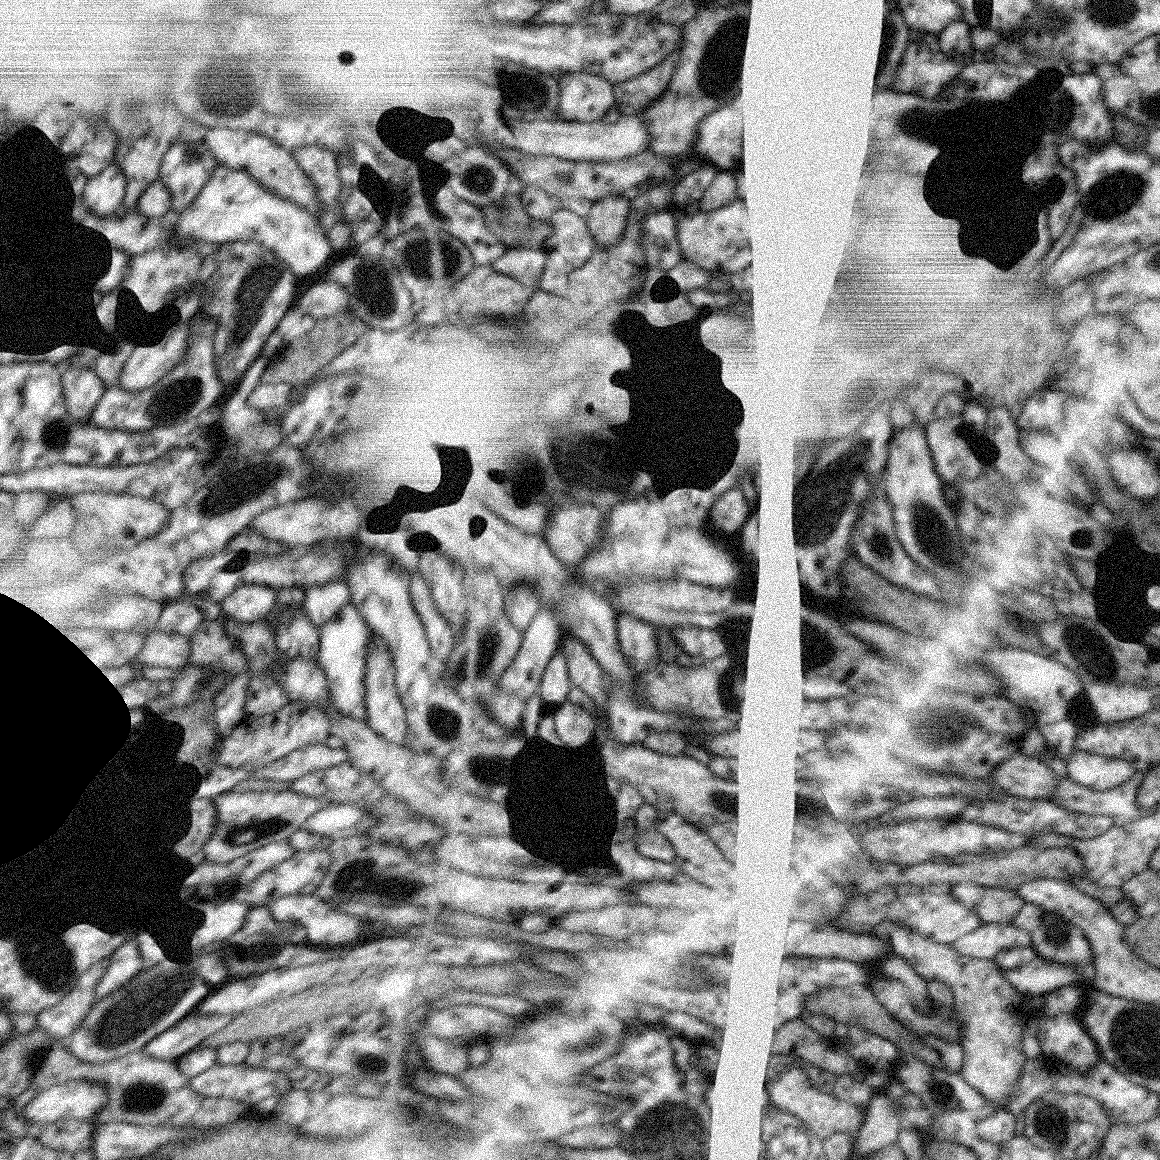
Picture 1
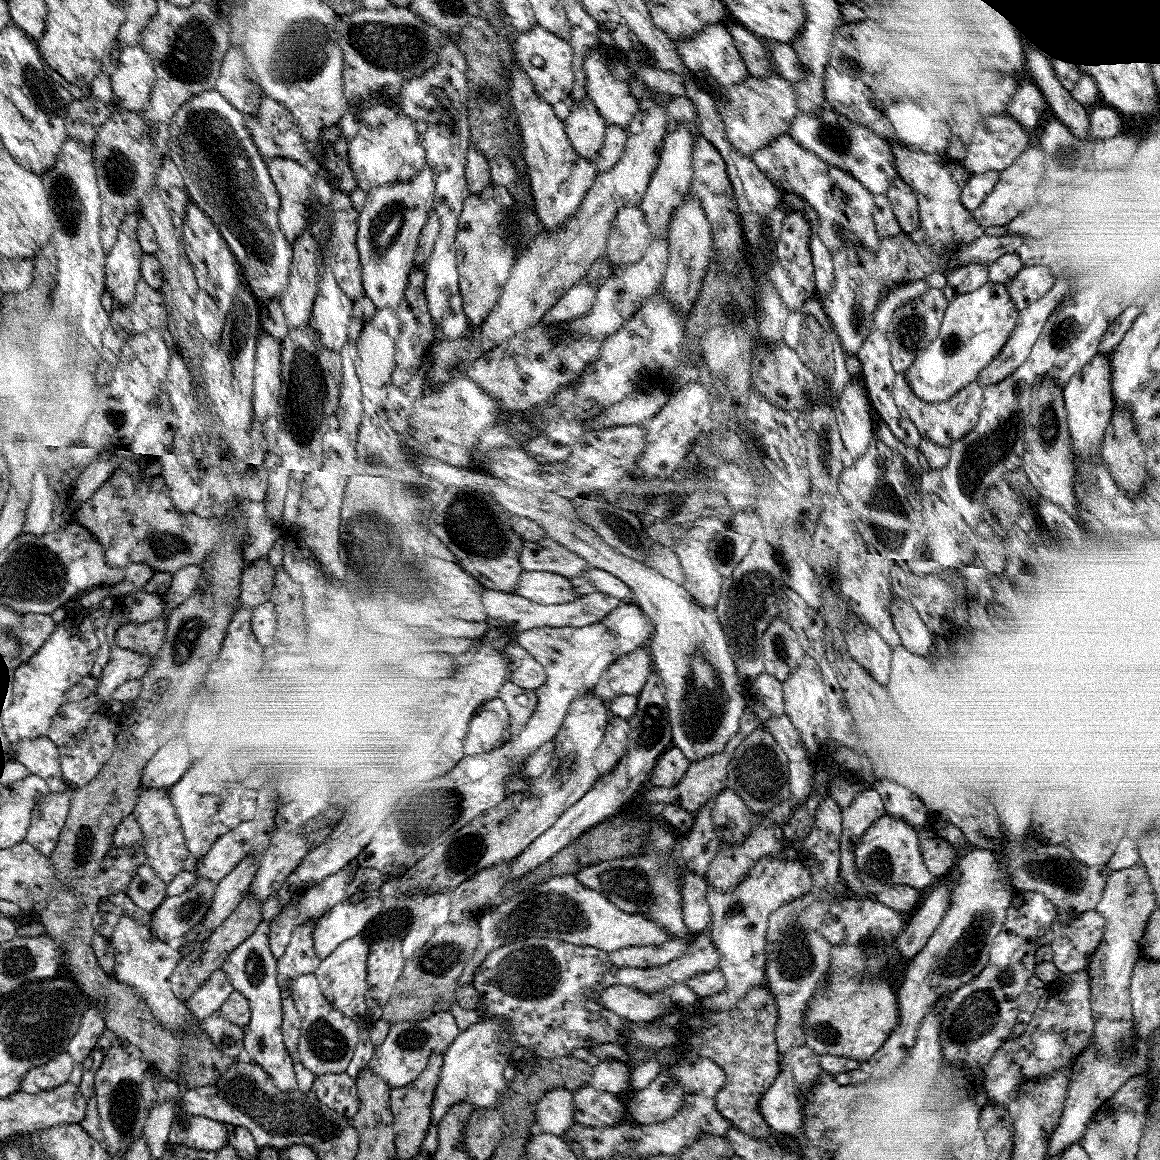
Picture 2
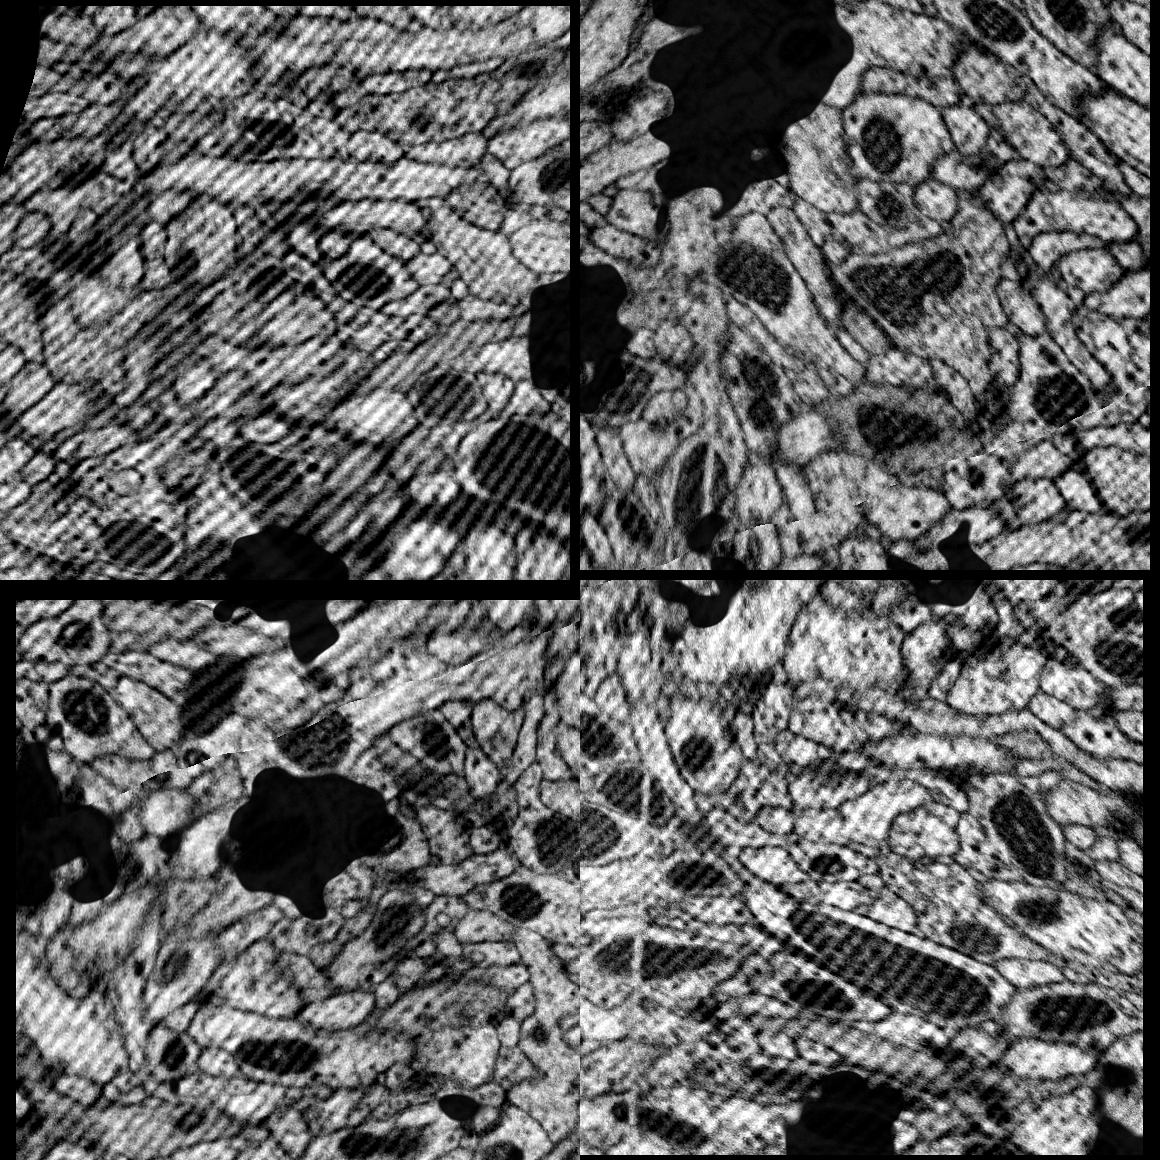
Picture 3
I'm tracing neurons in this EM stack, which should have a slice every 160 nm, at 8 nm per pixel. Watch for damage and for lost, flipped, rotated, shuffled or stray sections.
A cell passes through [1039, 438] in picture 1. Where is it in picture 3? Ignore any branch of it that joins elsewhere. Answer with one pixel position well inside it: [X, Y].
[37, 470]

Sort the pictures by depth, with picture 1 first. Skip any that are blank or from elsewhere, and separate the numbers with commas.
1, 2, 3

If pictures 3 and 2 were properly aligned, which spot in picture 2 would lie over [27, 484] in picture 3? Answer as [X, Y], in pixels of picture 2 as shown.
[579, 1089]

